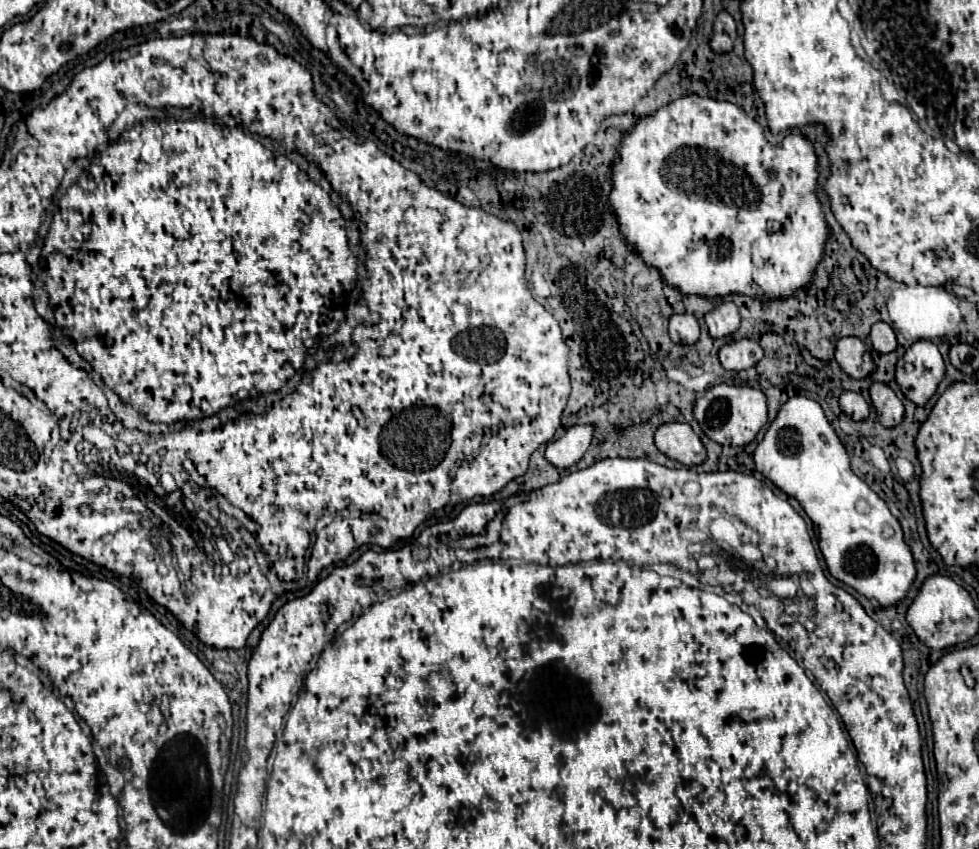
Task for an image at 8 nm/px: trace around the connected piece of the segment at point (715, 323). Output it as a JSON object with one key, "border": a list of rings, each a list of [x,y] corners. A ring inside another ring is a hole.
{"border":[[[723,302],[705,316],[705,322],[711,338],[731,336],[739,328],[739,310],[733,306],[733,302]]]}

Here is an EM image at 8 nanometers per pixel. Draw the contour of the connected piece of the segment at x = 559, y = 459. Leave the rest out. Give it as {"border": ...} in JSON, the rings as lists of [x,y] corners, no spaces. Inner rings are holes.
{"border":[[[571,426],[561,438],[549,442],[545,460],[557,468],[571,468],[581,460],[593,438],[593,426]]]}

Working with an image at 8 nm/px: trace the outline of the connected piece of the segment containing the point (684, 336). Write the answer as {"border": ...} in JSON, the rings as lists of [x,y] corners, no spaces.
{"border":[[[673,314],[669,318],[669,336],[675,344],[691,346],[699,340],[699,322],[693,314]]]}

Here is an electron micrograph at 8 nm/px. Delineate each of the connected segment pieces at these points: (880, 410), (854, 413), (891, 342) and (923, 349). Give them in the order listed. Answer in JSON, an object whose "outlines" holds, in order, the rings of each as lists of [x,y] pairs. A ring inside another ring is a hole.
{"outlines":[[[[875,382],[871,384],[871,400],[873,400],[873,406],[877,410],[877,418],[879,422],[885,426],[885,428],[895,428],[897,424],[901,424],[903,420],[903,414],[905,414],[905,406],[903,402],[895,396],[895,392],[881,384],[881,382]]],[[[845,392],[845,394],[841,394],[839,404],[841,404],[841,410],[843,410],[849,418],[853,418],[855,422],[865,420],[865,418],[869,416],[869,404],[867,404],[867,402],[863,400],[863,396],[857,394],[857,392]]],[[[877,322],[873,328],[871,328],[871,334],[869,334],[871,342],[873,342],[873,348],[881,354],[887,354],[887,352],[893,352],[897,348],[897,338],[895,338],[895,332],[893,328],[887,324],[887,322]]],[[[915,342],[897,362],[897,384],[901,392],[915,404],[923,406],[937,390],[945,376],[945,362],[933,342]]]]}

